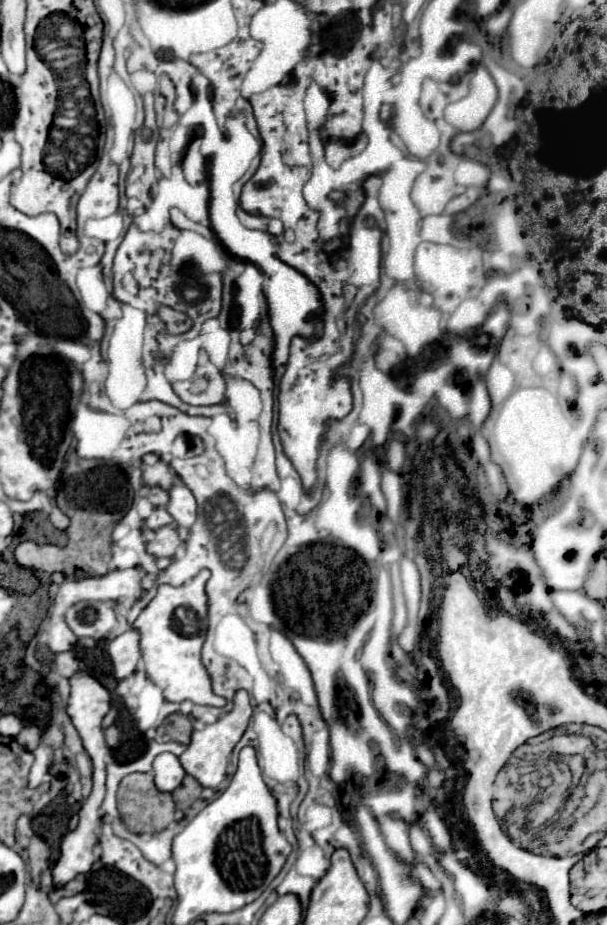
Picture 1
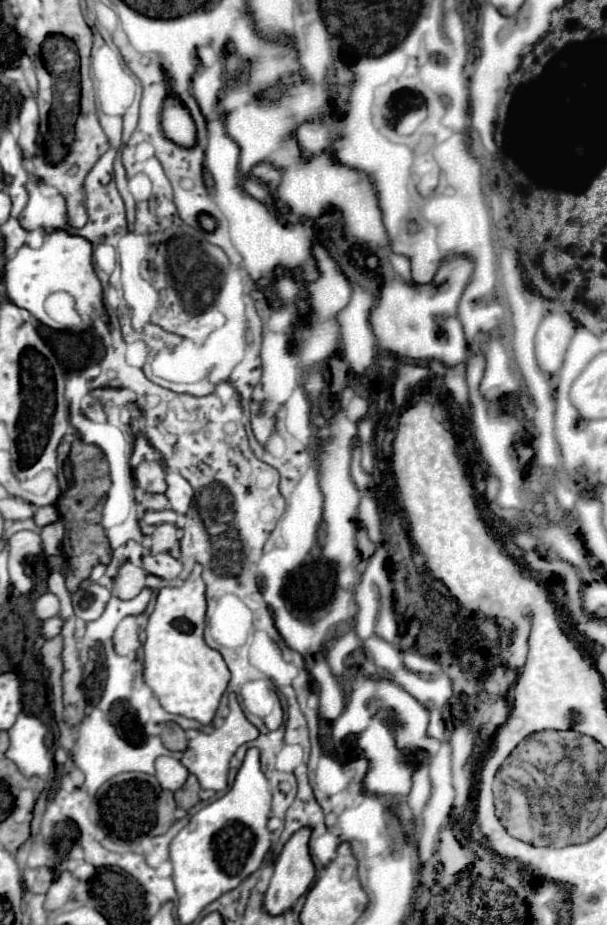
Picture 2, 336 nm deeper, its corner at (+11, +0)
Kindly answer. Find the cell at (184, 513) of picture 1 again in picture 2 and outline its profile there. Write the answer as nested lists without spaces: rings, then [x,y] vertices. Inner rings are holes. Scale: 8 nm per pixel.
[[[168,472],[166,474],[166,482],[168,482],[166,498],[170,500],[170,508],[180,512],[180,514],[186,514],[190,504],[192,504],[192,496],[194,496],[192,486],[178,472]]]

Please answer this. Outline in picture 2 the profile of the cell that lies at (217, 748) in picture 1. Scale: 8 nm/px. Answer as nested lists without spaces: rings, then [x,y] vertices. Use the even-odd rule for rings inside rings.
[[[230,694],[228,698],[230,698],[230,716],[224,720],[224,724],[220,728],[216,728],[212,734],[198,734],[194,740],[190,740],[190,744],[182,756],[182,764],[190,770],[190,774],[194,774],[198,778],[198,782],[204,790],[214,790],[214,792],[226,790],[230,758],[242,744],[256,740],[260,734],[258,728],[244,716],[236,694]]]

